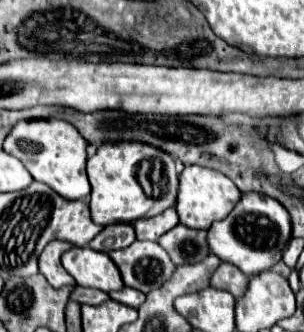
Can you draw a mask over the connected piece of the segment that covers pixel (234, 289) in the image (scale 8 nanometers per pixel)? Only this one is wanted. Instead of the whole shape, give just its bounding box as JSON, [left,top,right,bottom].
[210,263,248,299]

